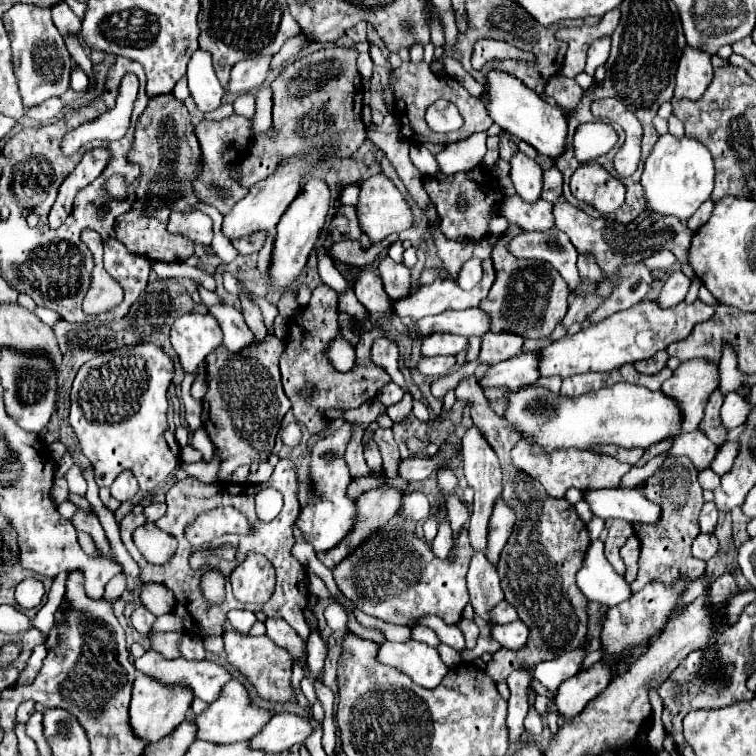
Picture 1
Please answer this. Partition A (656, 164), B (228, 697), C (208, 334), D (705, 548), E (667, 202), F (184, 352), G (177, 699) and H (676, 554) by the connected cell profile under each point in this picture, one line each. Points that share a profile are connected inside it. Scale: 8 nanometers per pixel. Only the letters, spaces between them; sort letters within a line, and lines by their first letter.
A E
B
C F
D
G
H

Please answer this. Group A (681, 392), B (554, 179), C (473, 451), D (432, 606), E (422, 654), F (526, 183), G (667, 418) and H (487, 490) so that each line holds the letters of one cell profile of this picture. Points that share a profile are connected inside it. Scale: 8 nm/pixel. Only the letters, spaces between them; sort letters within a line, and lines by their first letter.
A
B
C H
D
E
F
G

